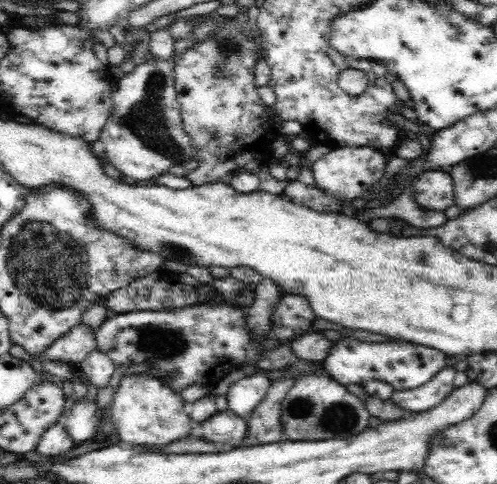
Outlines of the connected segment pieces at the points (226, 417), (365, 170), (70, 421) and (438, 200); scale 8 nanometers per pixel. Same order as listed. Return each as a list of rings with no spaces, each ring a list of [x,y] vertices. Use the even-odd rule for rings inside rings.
[[[230,409],[216,411],[216,414],[199,424],[200,438],[211,442],[216,453],[245,446],[246,419],[234,414]]]
[[[364,146],[364,148],[332,147],[320,158],[311,160],[309,171],[312,173],[316,186],[326,190],[328,194],[336,195],[336,197],[347,201],[361,196],[364,190],[370,188],[374,182],[382,178],[387,166],[382,153],[383,151],[374,150],[367,146]]]
[[[86,399],[74,401],[66,421],[66,431],[68,431],[74,446],[92,441],[96,437],[97,424],[95,404]]]
[[[425,170],[413,181],[415,204],[440,211],[454,204],[453,178],[449,170]]]

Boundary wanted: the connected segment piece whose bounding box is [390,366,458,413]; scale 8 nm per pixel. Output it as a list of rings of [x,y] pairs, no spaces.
[[[445,366],[428,383],[413,390],[396,391],[390,400],[415,413],[432,410],[452,395],[455,390],[453,381],[457,370],[458,367]]]

